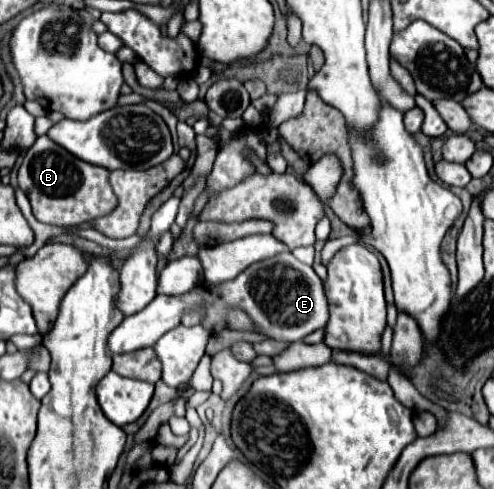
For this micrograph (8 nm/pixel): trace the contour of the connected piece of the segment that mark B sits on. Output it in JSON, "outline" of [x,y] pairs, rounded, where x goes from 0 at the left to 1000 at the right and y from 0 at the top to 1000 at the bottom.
{"outline":[[[95,276],[75,280],[67,301],[47,313],[47,329],[38,342],[38,382],[55,395],[67,440],[83,456],[144,464],[184,452],[188,444],[204,444],[204,436],[221,436],[229,419],[237,419],[237,403],[221,378],[221,350],[213,342],[196,342],[172,333],[144,317],[136,305],[103,288]]]}

